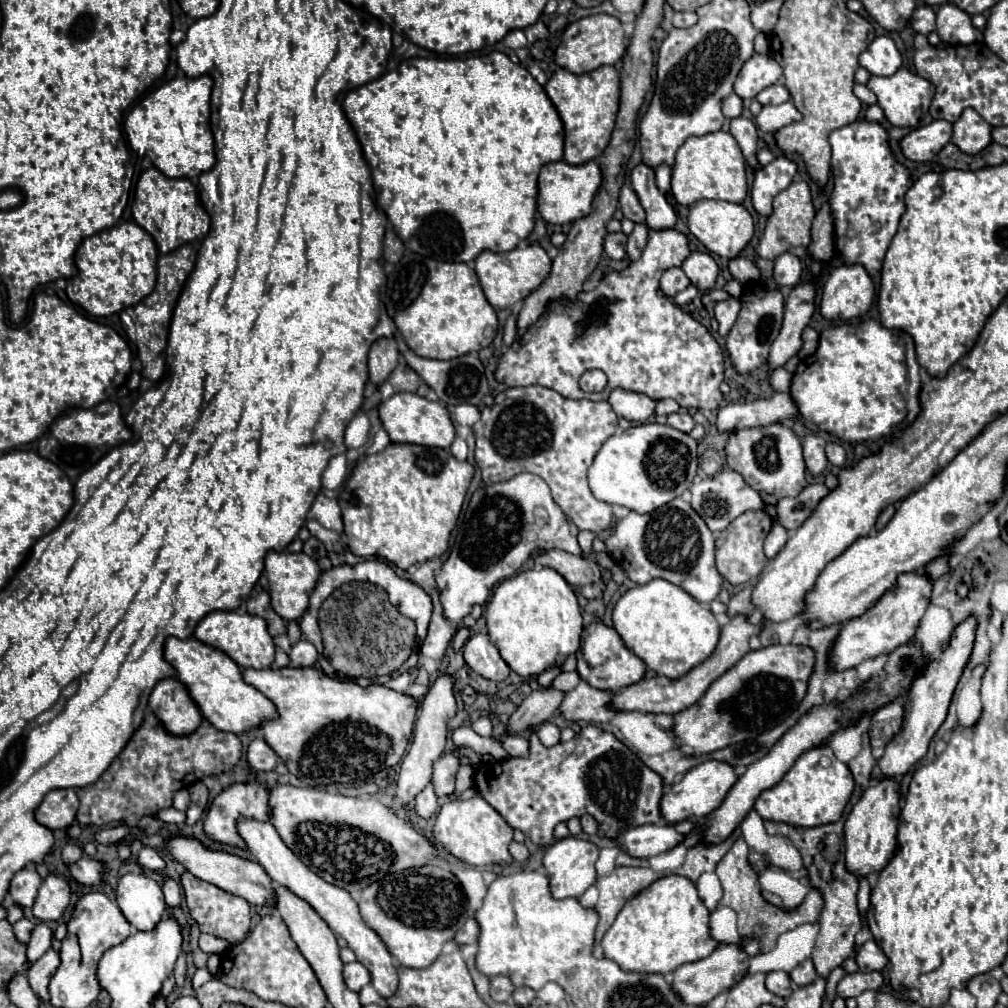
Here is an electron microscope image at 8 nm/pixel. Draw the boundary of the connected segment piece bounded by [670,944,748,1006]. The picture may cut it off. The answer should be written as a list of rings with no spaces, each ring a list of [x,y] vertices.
[[[742,944],[718,946],[708,958],[678,966],[678,970],[674,970],[674,974],[672,974],[672,984],[670,984],[670,986],[674,986],[674,994],[678,994],[678,998],[682,998],[682,1002],[686,1002],[686,1004],[704,1006],[718,992],[732,988],[736,984],[734,976],[736,974],[744,974],[748,970],[748,956],[746,956],[746,952],[740,946]]]

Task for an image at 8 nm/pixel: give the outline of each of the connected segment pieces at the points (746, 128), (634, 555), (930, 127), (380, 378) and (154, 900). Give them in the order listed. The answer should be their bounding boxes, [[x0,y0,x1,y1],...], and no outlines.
[[730,116,762,172],[606,498,722,604],[900,120,952,162],[368,338,400,386],[116,874,166,932]]

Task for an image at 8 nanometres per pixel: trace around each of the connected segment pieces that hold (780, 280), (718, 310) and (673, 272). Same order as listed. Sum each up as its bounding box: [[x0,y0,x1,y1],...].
[[772,254,802,286],[714,298,740,336],[660,268,690,298]]

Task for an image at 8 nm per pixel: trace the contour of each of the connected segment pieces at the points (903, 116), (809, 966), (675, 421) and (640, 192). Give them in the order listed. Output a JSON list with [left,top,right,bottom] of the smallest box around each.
[[866,68,934,128],[790,960,816,986],[668,412,694,432],[632,164,676,230]]

